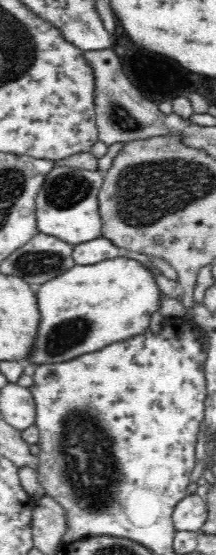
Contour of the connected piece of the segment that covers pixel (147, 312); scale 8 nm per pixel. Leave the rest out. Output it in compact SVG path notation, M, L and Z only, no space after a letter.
M119 256L95 265L77 264L35 288L41 325L28 364L63 363L145 333L151 317L161 309L164 294L153 269L135 259Z

